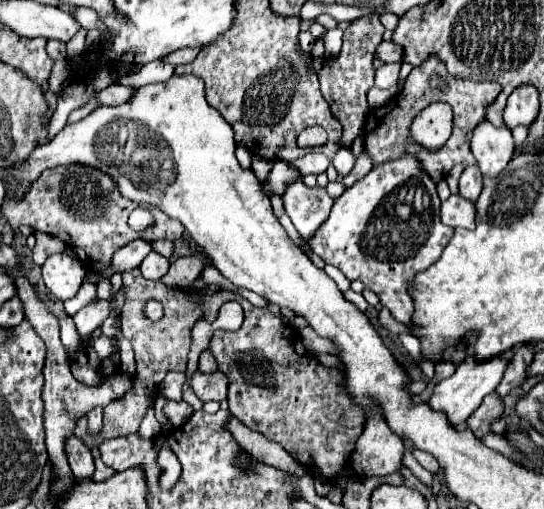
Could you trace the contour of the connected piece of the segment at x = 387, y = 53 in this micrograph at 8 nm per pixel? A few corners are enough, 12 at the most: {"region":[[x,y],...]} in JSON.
{"region":[[382,42],[376,58],[382,62],[402,62],[402,46]]}

